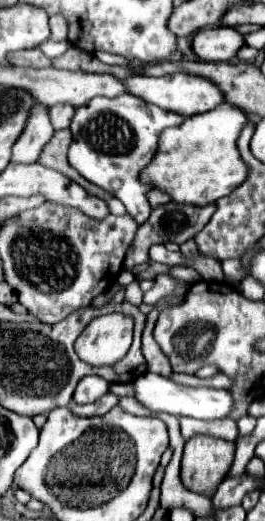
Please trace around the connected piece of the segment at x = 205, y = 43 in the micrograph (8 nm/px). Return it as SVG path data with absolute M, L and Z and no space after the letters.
M233 28L201 30L193 36L193 52L205 62L229 62L245 44L243 36Z

